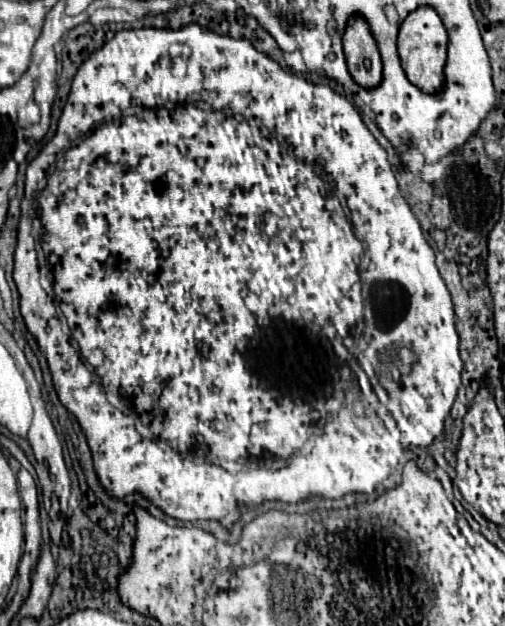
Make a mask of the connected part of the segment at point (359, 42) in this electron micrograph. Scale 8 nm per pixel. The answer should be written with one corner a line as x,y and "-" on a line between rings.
352,18
342,40
352,78
366,90
376,88
382,82
382,62
368,24
362,18

